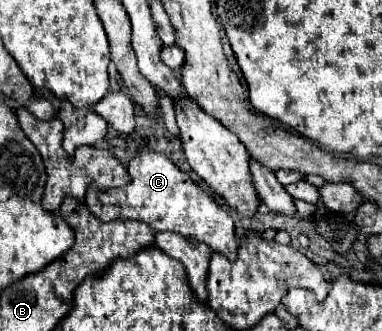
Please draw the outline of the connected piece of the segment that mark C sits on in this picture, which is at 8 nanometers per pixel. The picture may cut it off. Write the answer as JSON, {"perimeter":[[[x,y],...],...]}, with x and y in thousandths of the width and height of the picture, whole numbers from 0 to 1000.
{"perimeter":[[[374,456],[338,486],[332,511],[343,529],[338,559],[306,571],[259,571],[254,559],[238,559],[228,571],[223,613],[259,668],[296,662],[374,668],[406,704],[458,698],[484,716],[510,716],[542,734],[558,758],[584,764],[605,789],[620,776],[620,722],[605,650],[453,486],[442,486],[416,456]]]}

